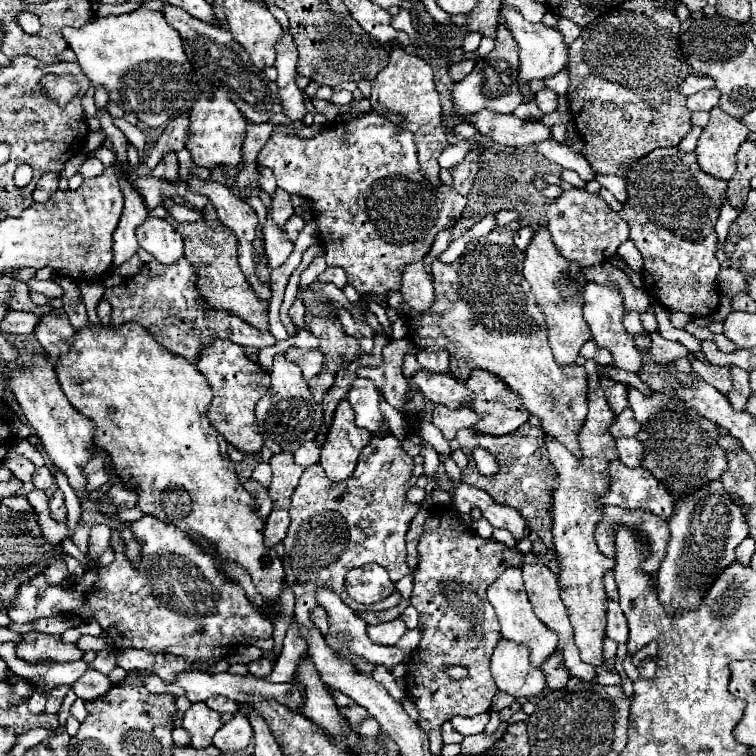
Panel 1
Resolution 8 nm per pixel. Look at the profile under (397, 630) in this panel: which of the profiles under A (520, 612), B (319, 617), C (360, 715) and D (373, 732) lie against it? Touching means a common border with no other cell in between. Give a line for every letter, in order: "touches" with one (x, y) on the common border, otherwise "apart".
A: apart
B: apart
C: apart
D: apart

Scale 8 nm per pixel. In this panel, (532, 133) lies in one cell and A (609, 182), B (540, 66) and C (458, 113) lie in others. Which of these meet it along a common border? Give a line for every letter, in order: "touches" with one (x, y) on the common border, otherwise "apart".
A: apart
B: apart
C: touches (490, 110)

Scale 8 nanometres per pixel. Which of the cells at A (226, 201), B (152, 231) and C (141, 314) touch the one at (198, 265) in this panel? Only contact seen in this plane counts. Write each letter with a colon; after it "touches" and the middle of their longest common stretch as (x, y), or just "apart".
A: touches (237, 253)
B: touches (182, 241)
C: touches (218, 309)

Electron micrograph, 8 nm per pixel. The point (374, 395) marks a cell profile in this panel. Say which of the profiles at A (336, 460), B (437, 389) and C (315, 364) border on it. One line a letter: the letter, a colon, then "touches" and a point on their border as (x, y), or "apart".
A: touches (354, 417)
B: apart
C: apart

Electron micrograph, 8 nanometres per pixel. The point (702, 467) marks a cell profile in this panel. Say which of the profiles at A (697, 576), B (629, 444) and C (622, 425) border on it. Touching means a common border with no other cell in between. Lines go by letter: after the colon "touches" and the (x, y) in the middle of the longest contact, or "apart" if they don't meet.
A: touches (697, 490)
B: touches (642, 449)
C: touches (635, 420)

